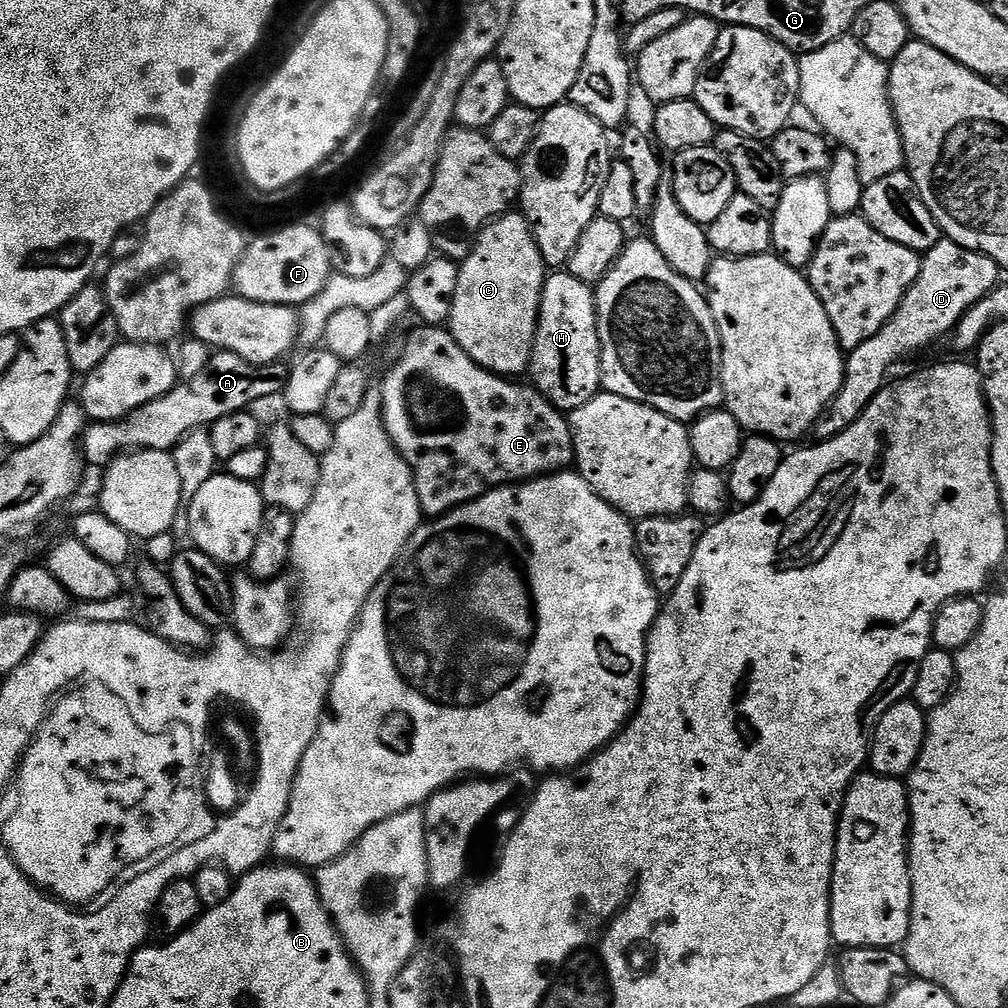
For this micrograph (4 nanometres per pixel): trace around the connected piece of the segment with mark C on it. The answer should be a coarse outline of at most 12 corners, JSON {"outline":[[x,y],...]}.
{"outline":[[528,220],[484,225],[450,331],[475,364],[527,373],[546,265]]}

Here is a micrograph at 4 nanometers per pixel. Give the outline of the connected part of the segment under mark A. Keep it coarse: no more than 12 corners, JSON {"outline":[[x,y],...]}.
{"outline":[[217,351],[125,419],[89,423],[82,455],[172,452],[226,414],[279,397],[284,362]]}

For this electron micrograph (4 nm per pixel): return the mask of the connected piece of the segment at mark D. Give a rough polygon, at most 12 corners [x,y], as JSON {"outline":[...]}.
{"outline":[[940,239],[890,322],[847,353],[815,439],[854,426],[895,364],[998,287],[986,254]]}

